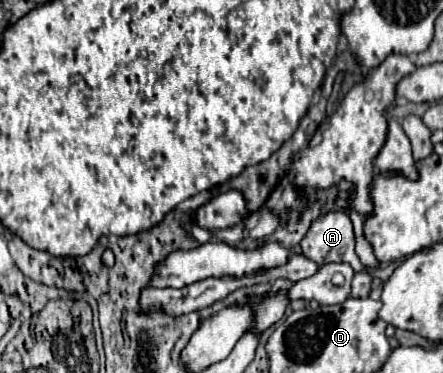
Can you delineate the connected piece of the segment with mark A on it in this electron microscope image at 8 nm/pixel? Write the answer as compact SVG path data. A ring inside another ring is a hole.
M333 212L333 214L325 214L325 216L317 218L317 220L311 224L307 236L303 238L301 250L303 250L303 256L313 260L319 265L341 262L351 264L355 272L369 270L373 276L381 278L383 282L391 276L391 272L393 272L395 266L397 266L395 262L389 262L389 264L385 264L385 268L371 270L371 268L367 268L367 266L363 266L363 264L359 262L359 258L357 258L357 254L355 254L355 234L353 234L353 224L351 224L351 220L349 220L349 216L347 216L345 212Z

